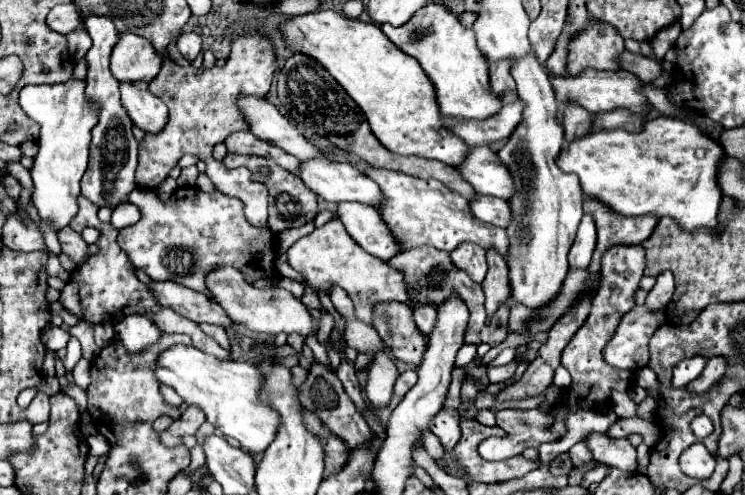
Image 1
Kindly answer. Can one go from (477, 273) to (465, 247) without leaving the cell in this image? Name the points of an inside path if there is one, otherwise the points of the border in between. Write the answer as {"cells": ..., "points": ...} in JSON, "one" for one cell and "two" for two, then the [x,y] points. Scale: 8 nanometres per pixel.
{"cells":"one","points":[[469,264]]}

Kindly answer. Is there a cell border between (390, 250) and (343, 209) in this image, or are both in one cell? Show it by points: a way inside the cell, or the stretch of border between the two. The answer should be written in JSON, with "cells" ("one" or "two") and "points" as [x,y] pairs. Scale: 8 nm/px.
{"cells":"one","points":[[384,252],[382,245],[367,222]]}

